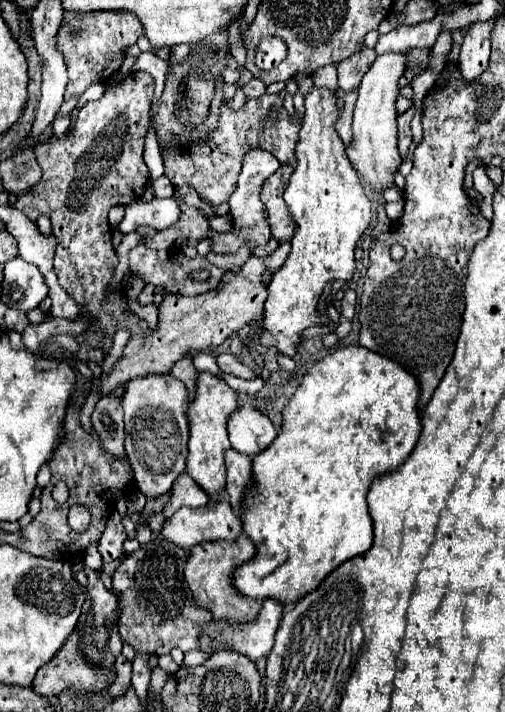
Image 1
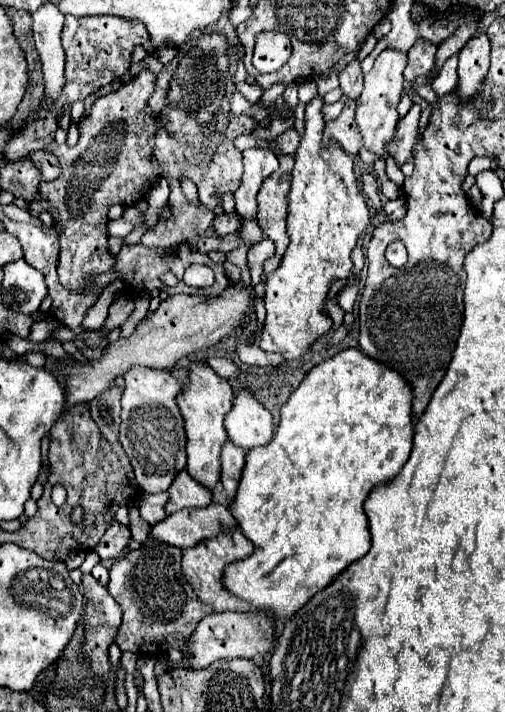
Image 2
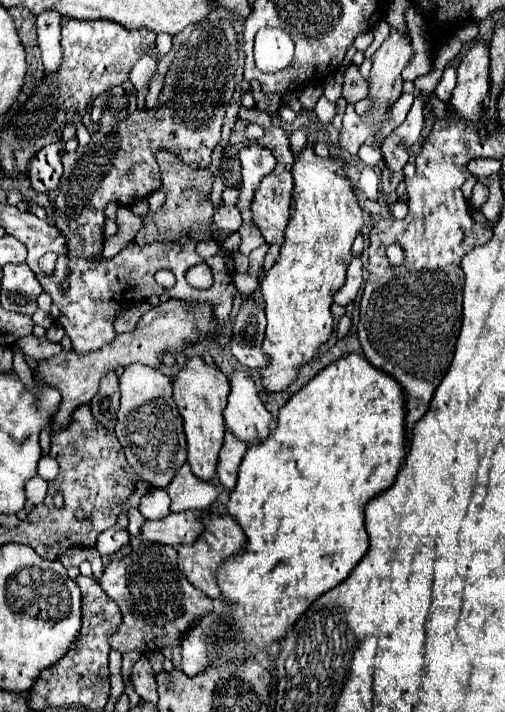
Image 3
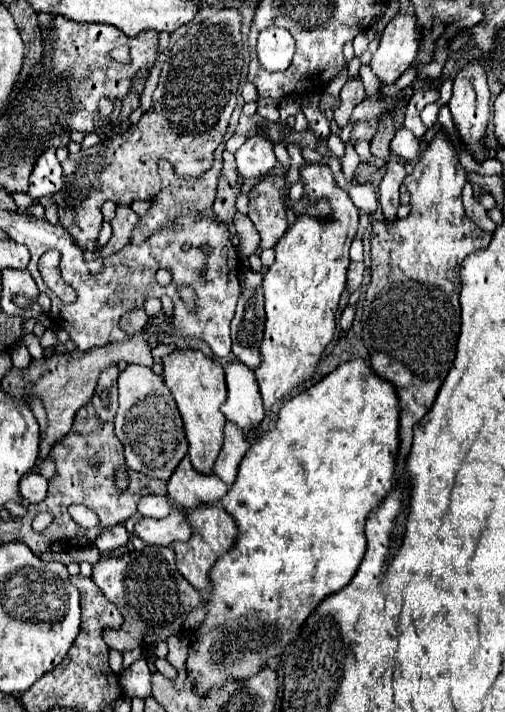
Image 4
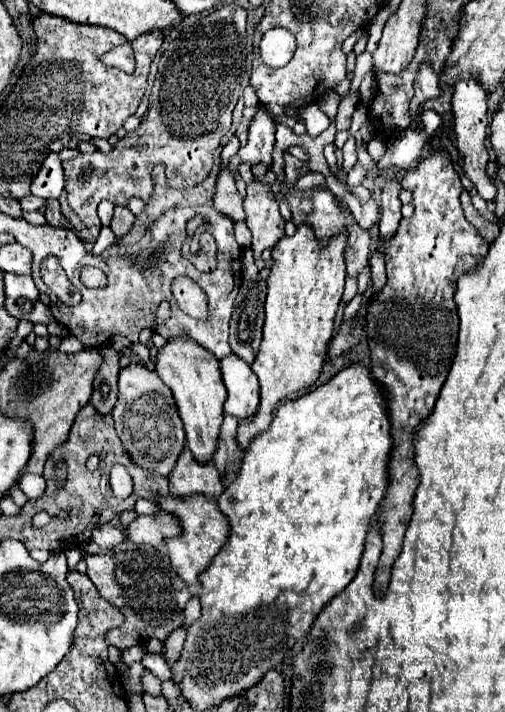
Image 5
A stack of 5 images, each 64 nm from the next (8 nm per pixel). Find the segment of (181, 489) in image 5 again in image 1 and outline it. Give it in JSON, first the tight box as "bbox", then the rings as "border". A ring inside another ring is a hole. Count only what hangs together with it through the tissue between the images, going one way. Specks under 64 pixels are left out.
{"bbox":[164,476,208,520],"border":[[[180,476],[180,480],[176,480],[176,484],[172,486],[172,494],[170,494],[170,500],[168,504],[164,504],[164,516],[166,520],[172,518],[172,514],[182,508],[182,506],[190,506],[190,508],[198,508],[198,506],[204,506],[208,504],[208,494],[188,476]]]}

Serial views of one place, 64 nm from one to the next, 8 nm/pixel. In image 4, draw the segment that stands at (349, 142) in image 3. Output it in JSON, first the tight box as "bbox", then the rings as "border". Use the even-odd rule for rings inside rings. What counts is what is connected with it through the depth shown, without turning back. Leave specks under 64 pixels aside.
{"bbox":[350,122,377,146],"border":[[[350,122],[350,144],[356,146],[358,140],[371,141],[375,133],[377,132],[377,126],[368,124],[368,122]]]}

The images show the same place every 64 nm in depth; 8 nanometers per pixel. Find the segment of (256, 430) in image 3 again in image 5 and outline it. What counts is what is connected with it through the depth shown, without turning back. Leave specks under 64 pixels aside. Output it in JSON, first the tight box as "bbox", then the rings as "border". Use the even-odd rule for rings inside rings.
{"bbox":[220,354,260,418],"border":[[[236,354],[224,356],[220,360],[220,368],[228,390],[224,412],[234,418],[256,416],[258,404],[260,404],[260,388],[252,368],[244,364],[244,360],[240,360]]]}

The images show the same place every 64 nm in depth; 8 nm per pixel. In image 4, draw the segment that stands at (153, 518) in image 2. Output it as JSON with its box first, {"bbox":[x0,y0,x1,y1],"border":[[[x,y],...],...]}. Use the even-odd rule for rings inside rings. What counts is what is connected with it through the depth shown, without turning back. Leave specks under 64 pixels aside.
{"bbox":[138,494,172,518],"border":[[[162,494],[144,496],[144,498],[138,502],[138,512],[140,512],[142,516],[164,518],[164,516],[170,514],[170,510],[172,510],[170,498],[168,498],[168,496],[162,496]]]}

